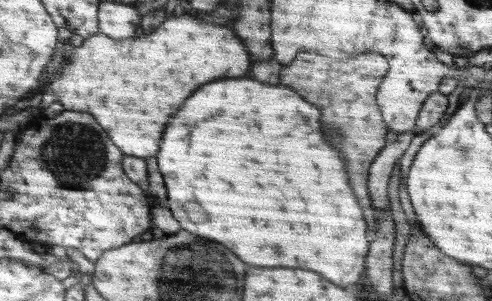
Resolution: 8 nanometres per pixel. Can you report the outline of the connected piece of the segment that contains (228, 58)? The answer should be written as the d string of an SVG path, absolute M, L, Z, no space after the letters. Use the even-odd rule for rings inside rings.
M194 16L170 18L160 28L146 36L134 36L128 40L114 40L106 34L96 34L85 39L80 47L74 47L74 54L68 58L64 72L58 80L54 80L44 92L44 106L52 106L62 102L66 111L82 110L90 112L100 120L100 124L108 130L112 140L130 156L156 156L160 152L160 142L164 138L166 126L170 118L184 106L184 102L204 84L214 82L218 78L240 78L248 72L250 62L248 54L236 36L236 32L208 24ZM122 134L126 134L126 142L122 142Z

